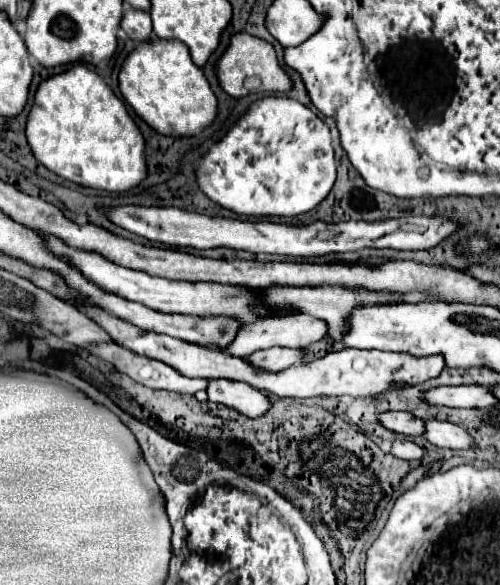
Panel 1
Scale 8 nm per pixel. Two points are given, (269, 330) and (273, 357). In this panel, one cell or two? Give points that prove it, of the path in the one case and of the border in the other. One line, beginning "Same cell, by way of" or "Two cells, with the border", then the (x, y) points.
Two cells, with the border (247, 358), (248, 356), (251, 356), (254, 352), (256, 352), (256, 350), (263, 350), (273, 347), (304, 349)

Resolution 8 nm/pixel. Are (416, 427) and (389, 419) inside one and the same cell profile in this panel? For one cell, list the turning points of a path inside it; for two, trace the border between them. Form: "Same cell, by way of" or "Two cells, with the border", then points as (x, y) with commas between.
Same cell, by way of (402, 424)

